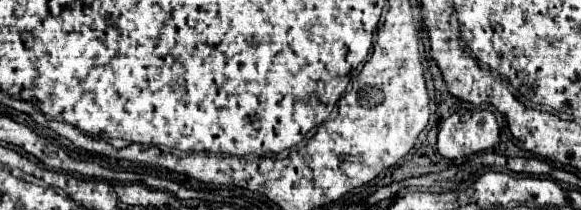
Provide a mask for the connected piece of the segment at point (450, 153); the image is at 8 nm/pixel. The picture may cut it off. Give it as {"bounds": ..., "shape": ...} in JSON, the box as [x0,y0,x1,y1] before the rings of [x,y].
{"bounds":[437,111,499,159],"shape":[[[473,111],[469,119],[461,121],[451,115],[439,129],[437,151],[445,159],[461,159],[481,153],[499,143],[499,127],[491,111]]]}

